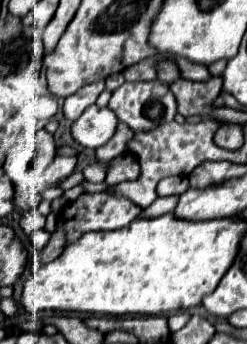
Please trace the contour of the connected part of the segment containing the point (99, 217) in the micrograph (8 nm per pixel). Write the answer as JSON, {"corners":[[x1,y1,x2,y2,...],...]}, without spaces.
{"corners":[[110,192,82,194,76,202,64,208,62,226,68,236,68,244,76,242,84,232,92,230,118,230,128,226,142,208,132,200]]}

